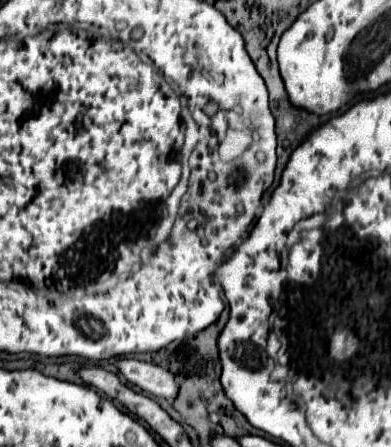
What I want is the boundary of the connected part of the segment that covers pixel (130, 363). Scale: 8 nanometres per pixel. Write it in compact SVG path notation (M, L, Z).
M121 358L117 362L117 368L125 376L127 382L139 386L143 392L151 396L161 396L167 400L173 400L177 396L177 384L173 374L161 366Z

